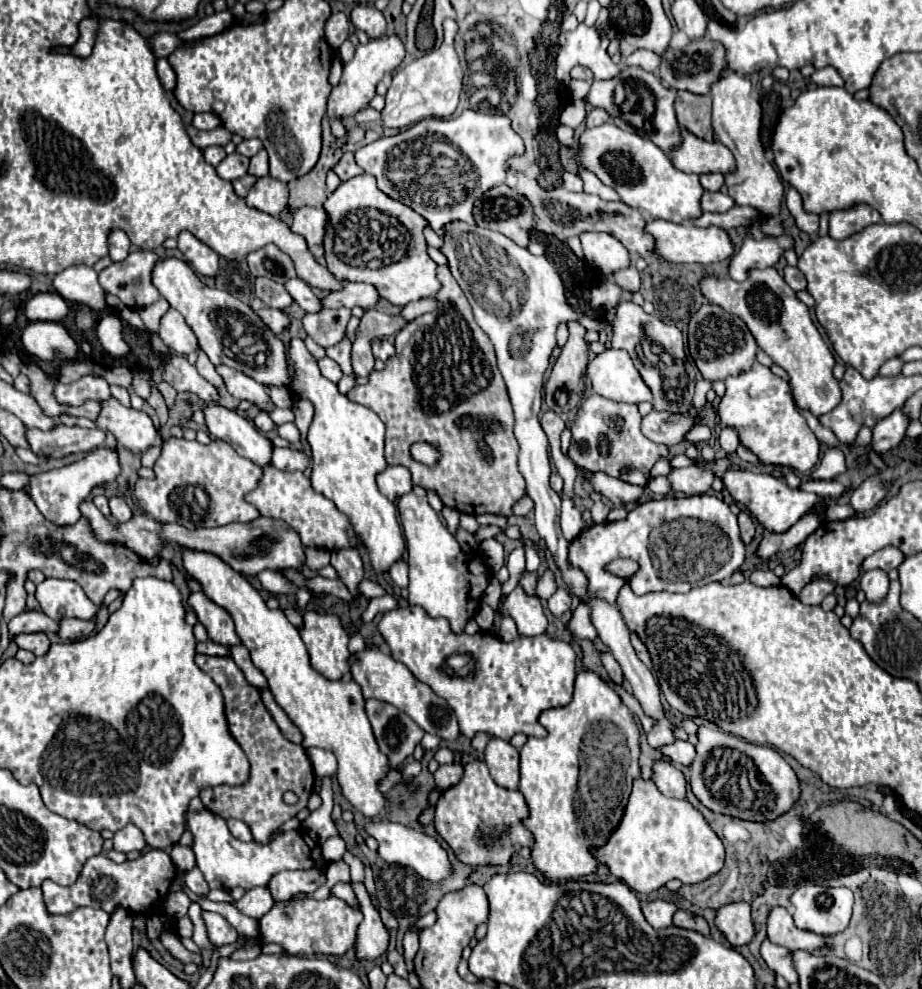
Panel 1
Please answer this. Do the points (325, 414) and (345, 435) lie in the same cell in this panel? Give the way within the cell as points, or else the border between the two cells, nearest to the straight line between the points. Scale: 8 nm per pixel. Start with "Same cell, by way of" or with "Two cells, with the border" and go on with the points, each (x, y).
Same cell, by way of (336, 428)

